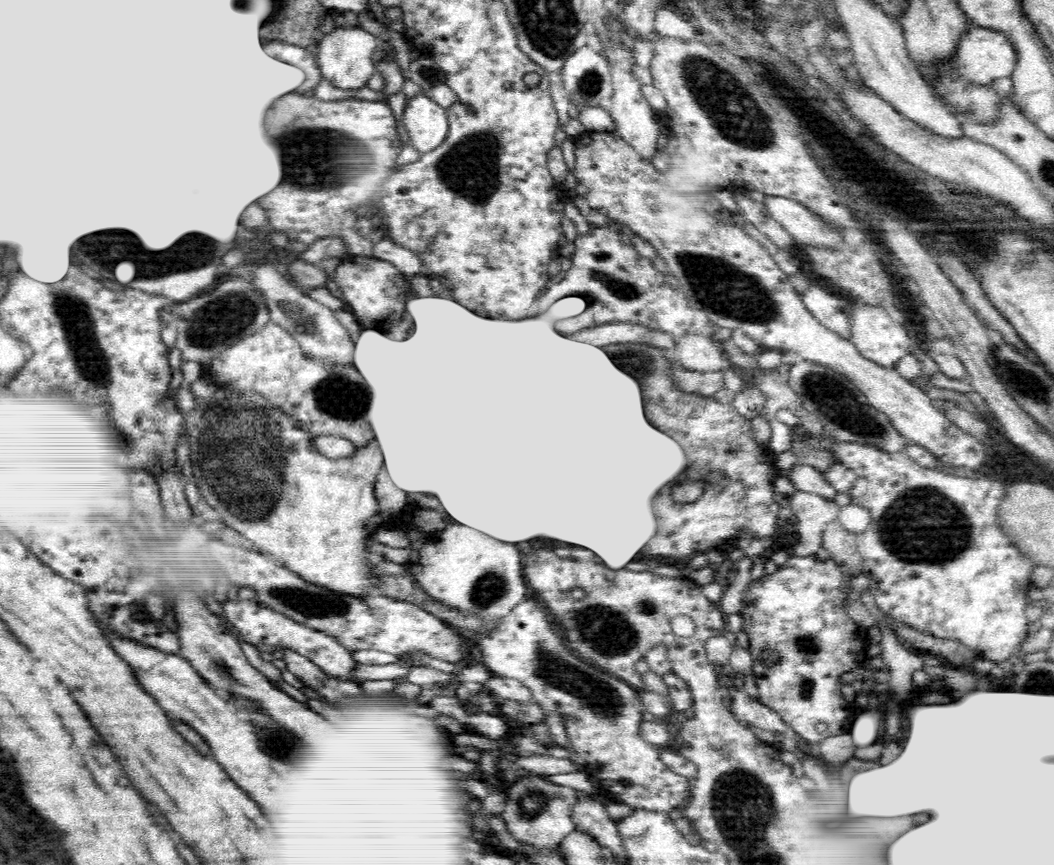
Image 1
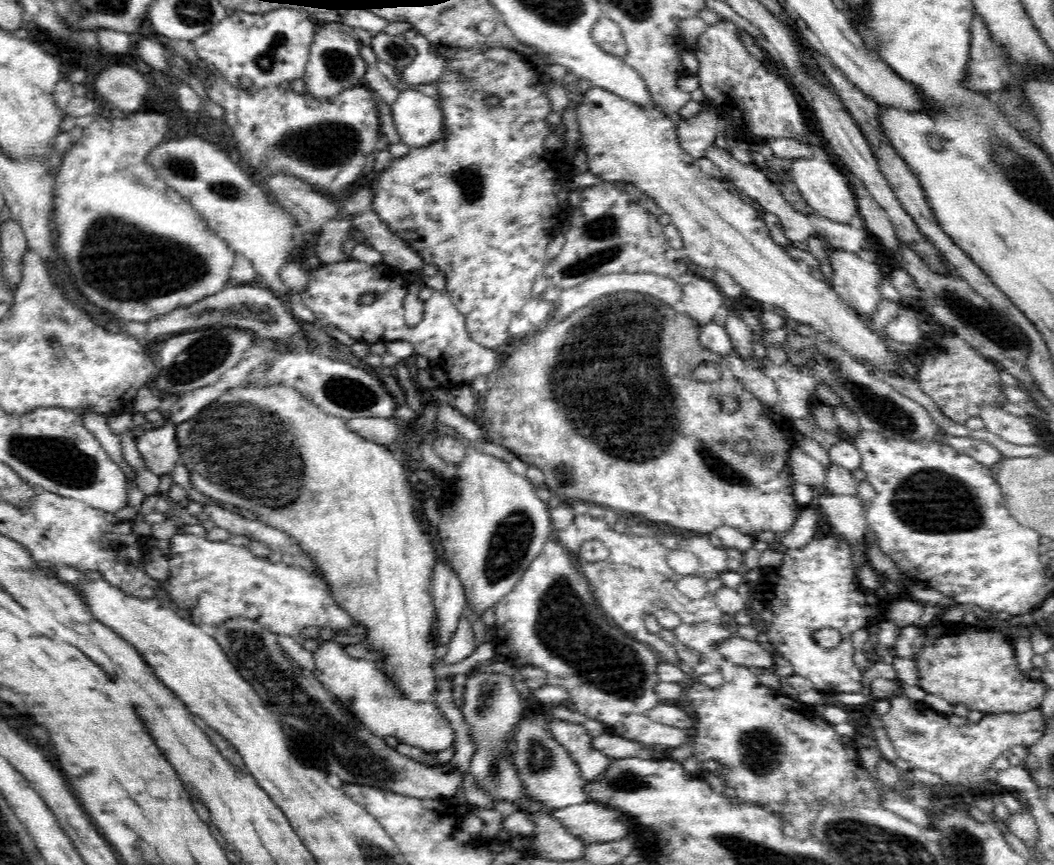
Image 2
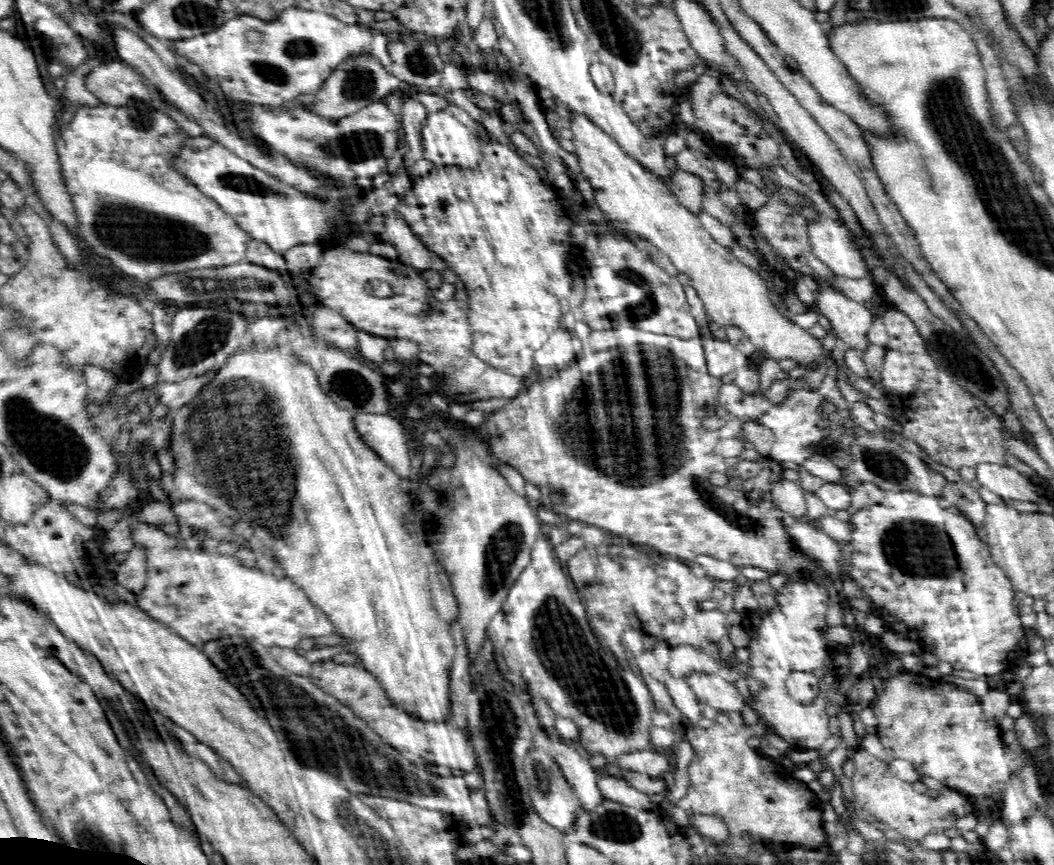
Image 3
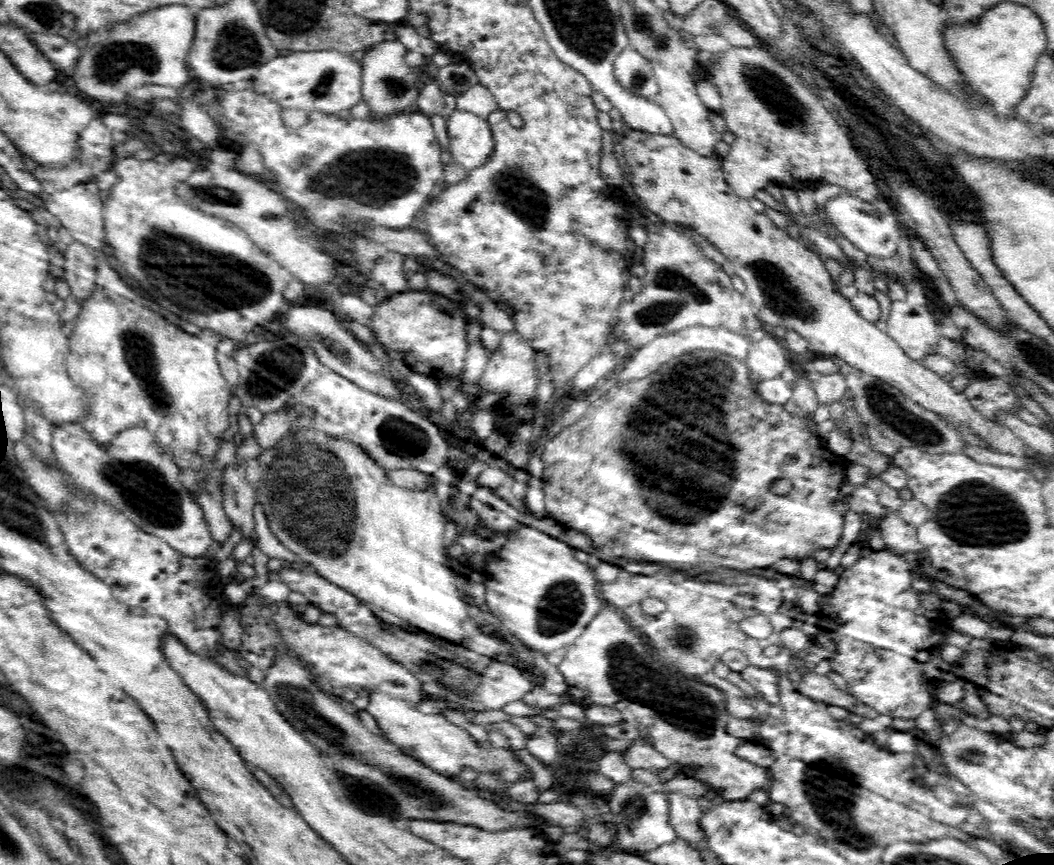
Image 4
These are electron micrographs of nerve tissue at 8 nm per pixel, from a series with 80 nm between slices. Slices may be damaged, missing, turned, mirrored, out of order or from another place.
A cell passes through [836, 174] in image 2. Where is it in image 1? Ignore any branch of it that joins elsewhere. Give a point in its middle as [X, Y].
[807, 228]

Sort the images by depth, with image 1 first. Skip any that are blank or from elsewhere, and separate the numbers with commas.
1, 4, 2, 3

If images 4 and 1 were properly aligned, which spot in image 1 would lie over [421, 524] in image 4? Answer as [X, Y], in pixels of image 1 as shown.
[356, 504]

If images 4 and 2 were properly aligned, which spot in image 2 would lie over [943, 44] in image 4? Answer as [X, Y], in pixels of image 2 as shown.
[881, 10]

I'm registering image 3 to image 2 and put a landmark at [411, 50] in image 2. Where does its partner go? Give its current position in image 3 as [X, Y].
[436, 64]

